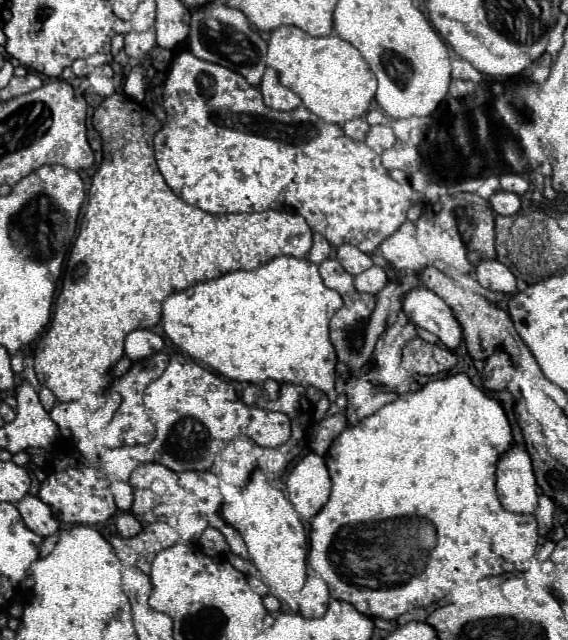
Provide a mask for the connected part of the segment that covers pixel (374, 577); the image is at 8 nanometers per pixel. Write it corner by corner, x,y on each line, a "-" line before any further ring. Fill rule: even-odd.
454,374
446,376
442,380
432,380
418,392
406,392
404,396
398,396
394,402
382,406
378,412
374,412
368,418
362,418
358,424
348,426
330,446
326,452
326,466
330,470
332,478
332,494
328,504
312,518
312,530
310,530
310,554
308,564
310,568
328,584
330,596
336,600
350,602
358,612
366,616
380,616
386,620
392,620
408,610
408,604
412,606
428,606
438,600
444,600
450,590
458,582
476,582
486,576
498,576
504,572
524,572
530,566
530,560
538,548
538,524
532,514
516,514
502,508
496,494
496,462
502,452
506,452
512,446
513,436
508,424
508,418
500,406
498,400
490,398
484,390
476,388
466,374
-
382,526
384,526
384,558
382,556

